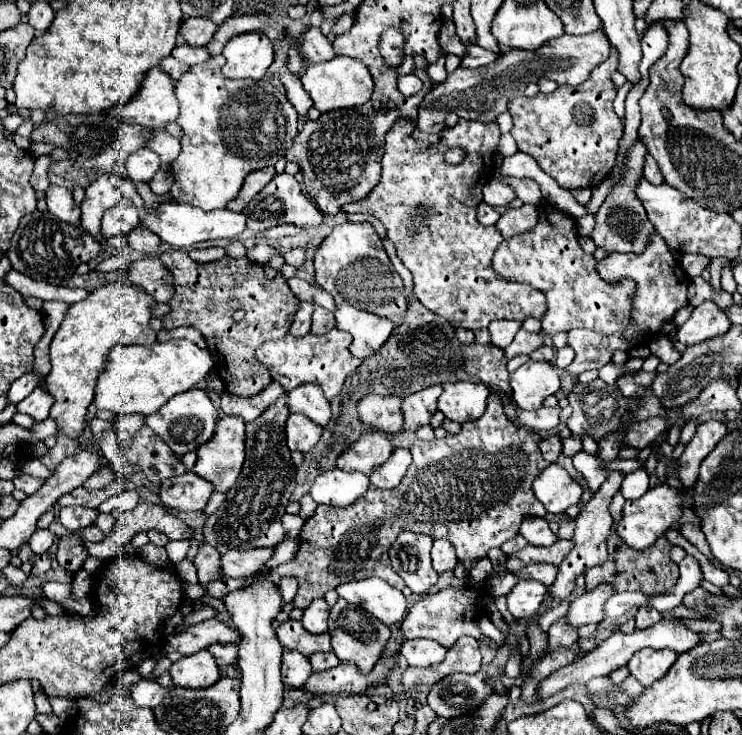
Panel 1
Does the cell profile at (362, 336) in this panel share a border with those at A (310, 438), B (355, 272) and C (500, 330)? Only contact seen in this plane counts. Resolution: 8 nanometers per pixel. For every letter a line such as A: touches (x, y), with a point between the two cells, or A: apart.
A: apart
B: touches (366, 311)
C: apart

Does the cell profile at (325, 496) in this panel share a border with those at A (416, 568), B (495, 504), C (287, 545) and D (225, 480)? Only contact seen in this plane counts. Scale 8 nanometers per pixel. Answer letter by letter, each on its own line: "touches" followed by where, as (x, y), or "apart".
A: apart
B: touches (347, 504)
C: apart
D: apart

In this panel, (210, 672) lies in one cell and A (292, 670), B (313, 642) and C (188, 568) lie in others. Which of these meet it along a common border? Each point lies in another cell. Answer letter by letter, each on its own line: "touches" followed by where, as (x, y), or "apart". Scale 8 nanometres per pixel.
A: apart
B: apart
C: apart

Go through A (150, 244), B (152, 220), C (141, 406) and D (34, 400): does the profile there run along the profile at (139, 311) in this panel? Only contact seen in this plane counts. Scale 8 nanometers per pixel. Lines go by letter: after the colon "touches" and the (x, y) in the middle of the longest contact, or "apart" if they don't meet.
A: apart
B: apart
C: touches (107, 360)
D: touches (51, 399)

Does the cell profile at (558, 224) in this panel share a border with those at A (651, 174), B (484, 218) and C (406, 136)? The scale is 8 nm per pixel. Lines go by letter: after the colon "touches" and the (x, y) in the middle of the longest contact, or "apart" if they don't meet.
A: apart
B: apart
C: touches (517, 282)

